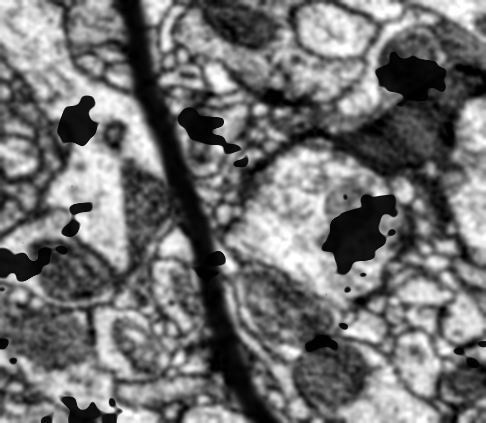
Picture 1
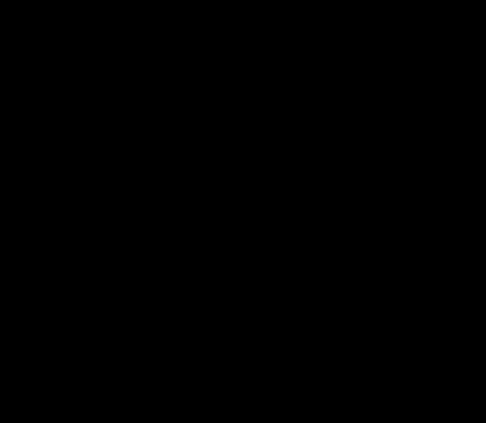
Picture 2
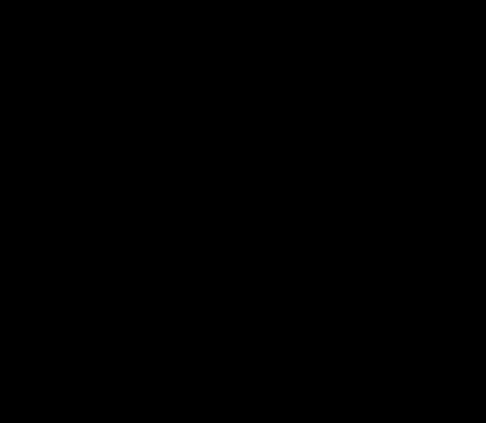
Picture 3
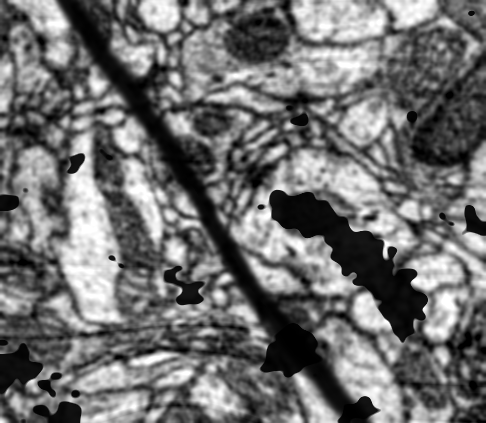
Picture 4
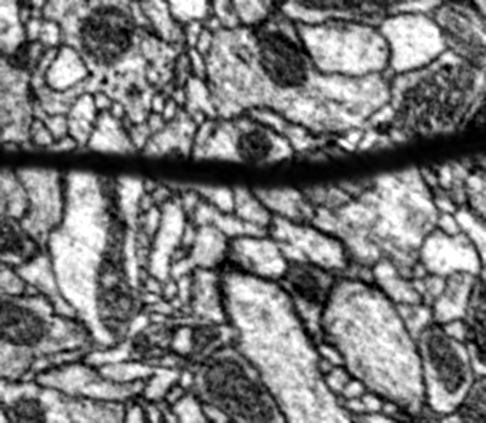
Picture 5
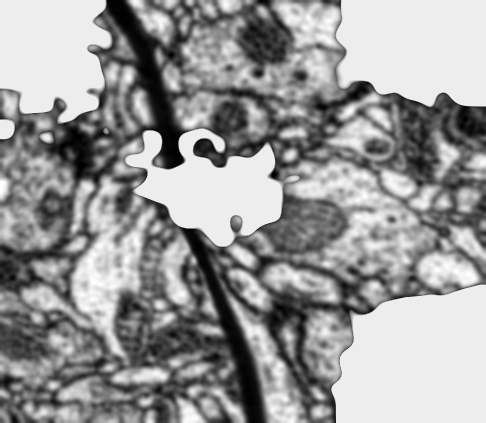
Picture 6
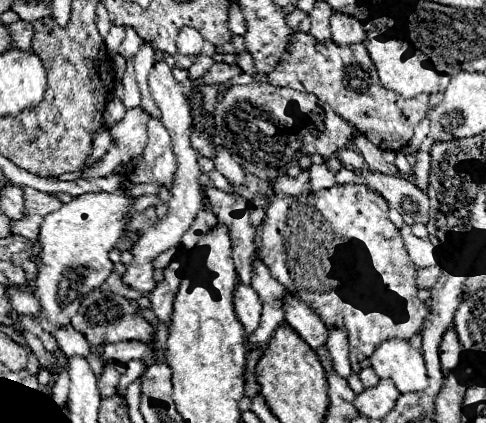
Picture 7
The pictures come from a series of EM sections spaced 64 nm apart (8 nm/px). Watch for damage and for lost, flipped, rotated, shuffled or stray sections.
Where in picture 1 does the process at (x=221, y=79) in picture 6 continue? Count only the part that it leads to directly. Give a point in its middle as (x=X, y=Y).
(x=242, y=20)

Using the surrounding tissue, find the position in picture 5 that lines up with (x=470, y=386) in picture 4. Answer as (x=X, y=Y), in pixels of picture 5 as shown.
(x=485, y=358)

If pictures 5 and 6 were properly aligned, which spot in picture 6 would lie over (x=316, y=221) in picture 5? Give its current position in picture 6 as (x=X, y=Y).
(x=291, y=259)

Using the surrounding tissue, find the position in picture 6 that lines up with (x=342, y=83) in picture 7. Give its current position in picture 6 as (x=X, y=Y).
(x=254, y=61)

